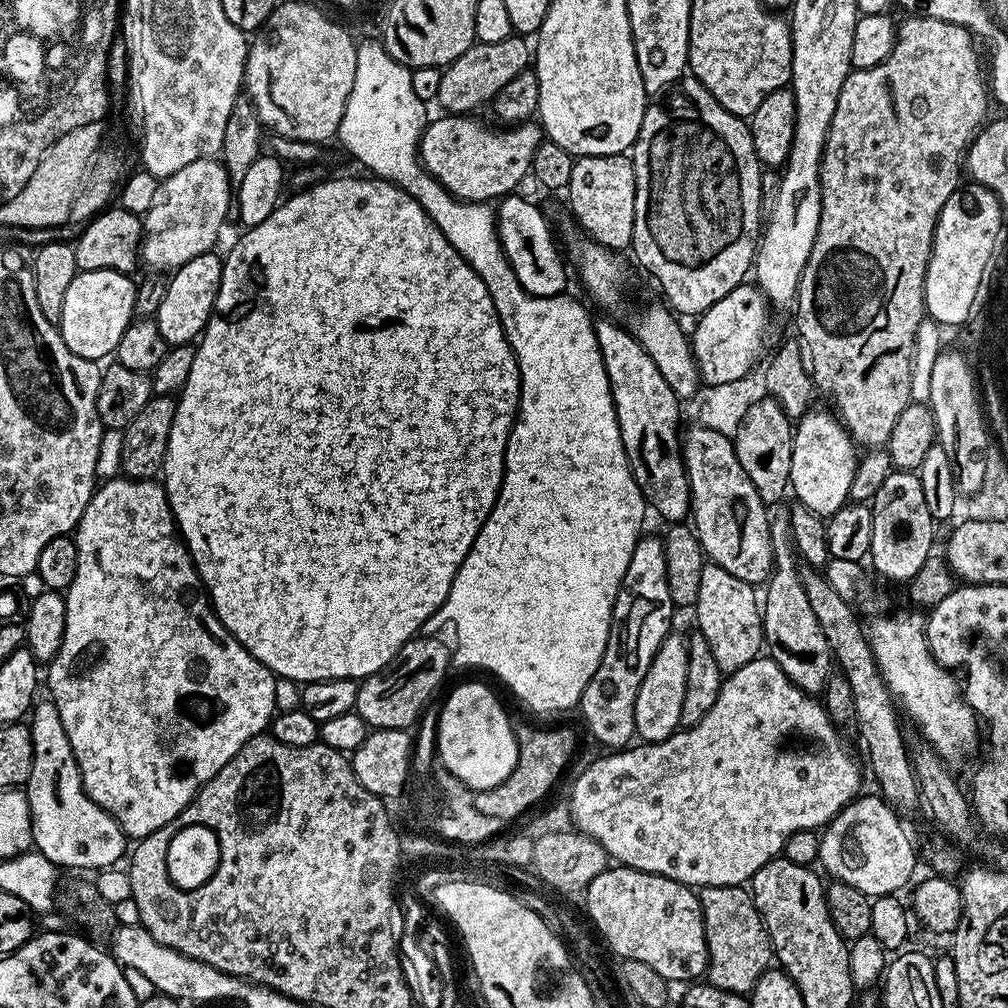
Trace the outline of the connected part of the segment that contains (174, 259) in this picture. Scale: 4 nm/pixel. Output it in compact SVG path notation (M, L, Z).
M204 156L200 160L195 160L194 162L190 162L190 166L182 166L182 170L178 170L173 176L163 177L162 183L157 187L156 197L154 198L154 202L148 207L148 211L143 213L142 216L142 239L140 241L140 251L138 253L139 259L141 261L144 260L149 264L152 270L155 270L157 273L167 273L169 270L175 270L180 268L186 262L190 262L190 258L198 258L198 254L202 254L203 252L211 252L217 246L216 239L220 236L220 227L224 224L224 219L227 218L228 212L230 216L230 209L234 204L234 185L231 182L231 178L228 177L228 172L224 168L223 163L219 159Z

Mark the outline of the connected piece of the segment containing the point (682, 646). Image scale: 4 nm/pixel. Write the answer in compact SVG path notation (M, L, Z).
M676 630L669 631L646 670L646 678L642 678L642 686L638 686L634 702L634 722L636 736L641 741L656 744L659 740L670 738L680 728L682 698L686 698L687 669L688 641L683 635L680 637Z

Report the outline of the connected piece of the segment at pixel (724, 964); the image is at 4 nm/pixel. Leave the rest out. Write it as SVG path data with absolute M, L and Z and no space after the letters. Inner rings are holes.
M704 886L698 892L700 912L704 916L704 937L708 943L707 983L727 992L751 993L760 973L769 971L774 953L764 919L747 887Z

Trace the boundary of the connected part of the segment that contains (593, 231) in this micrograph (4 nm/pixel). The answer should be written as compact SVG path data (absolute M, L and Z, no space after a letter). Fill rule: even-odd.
M627 155L575 157L566 195L577 222L588 231L585 233L591 239L613 250L629 247L630 225L634 218L636 179L634 166Z

